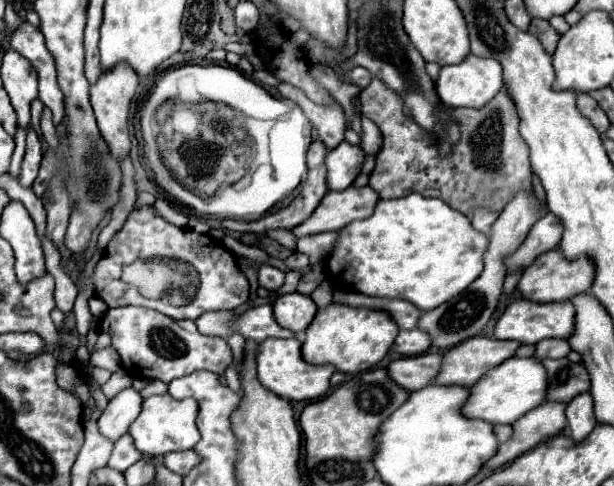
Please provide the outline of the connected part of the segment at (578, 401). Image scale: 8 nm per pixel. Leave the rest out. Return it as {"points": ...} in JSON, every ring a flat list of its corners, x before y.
{"points":[[588,392,576,396,566,408,566,418,568,418,568,436,574,442,582,442,596,426,592,396]]}

